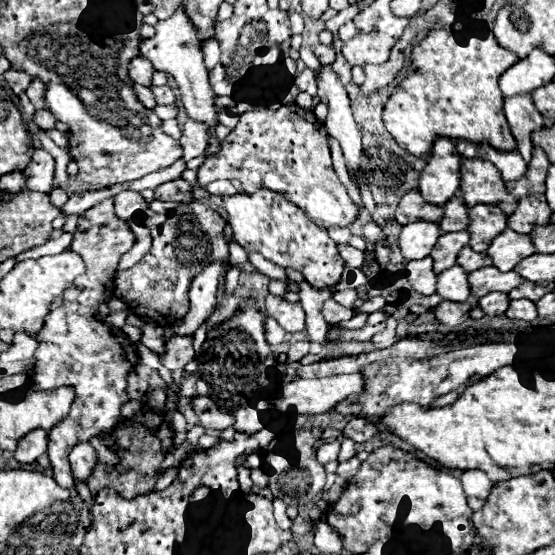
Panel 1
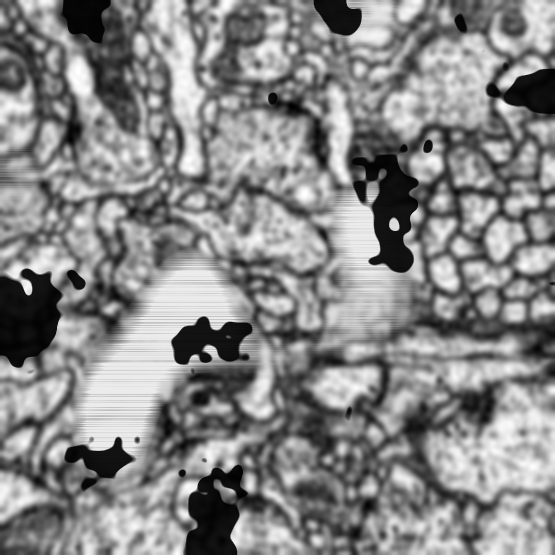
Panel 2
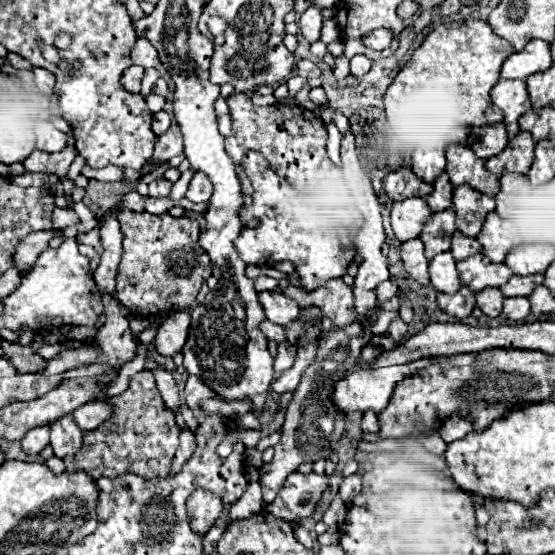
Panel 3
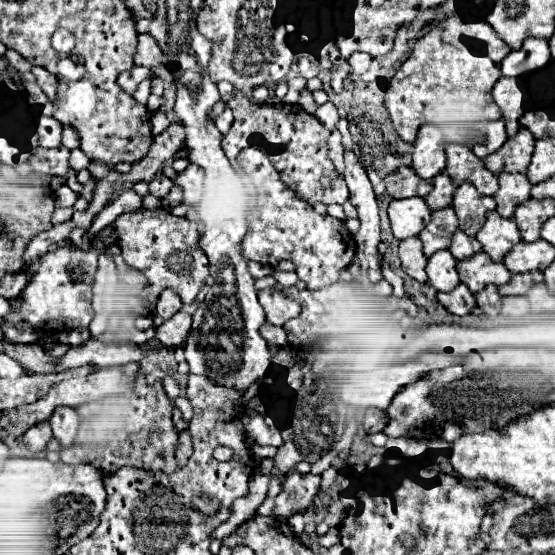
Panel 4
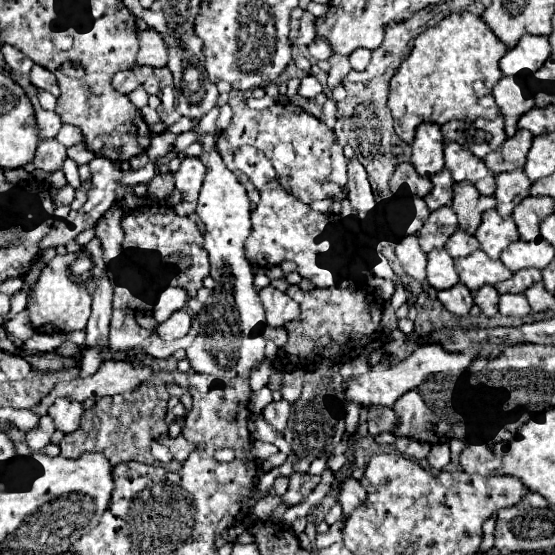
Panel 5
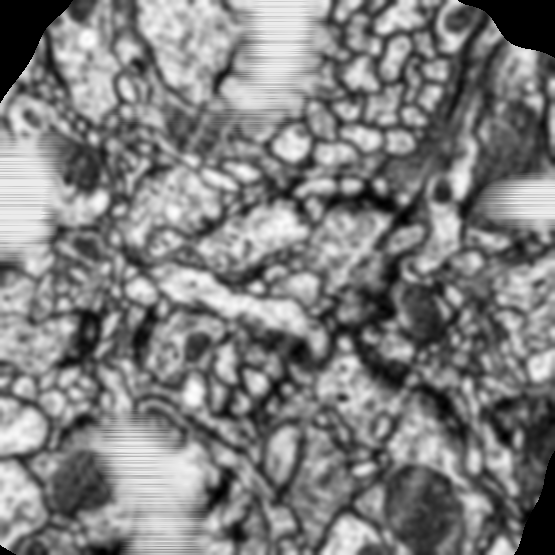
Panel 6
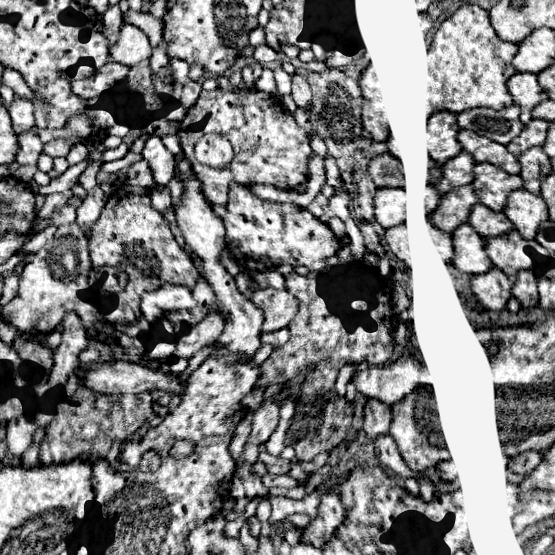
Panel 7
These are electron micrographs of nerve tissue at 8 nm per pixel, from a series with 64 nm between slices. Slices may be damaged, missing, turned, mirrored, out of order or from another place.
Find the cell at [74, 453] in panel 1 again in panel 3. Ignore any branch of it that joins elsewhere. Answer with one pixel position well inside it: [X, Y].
[66, 435]

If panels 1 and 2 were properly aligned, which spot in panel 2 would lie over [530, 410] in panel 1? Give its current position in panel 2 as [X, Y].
[522, 431]

